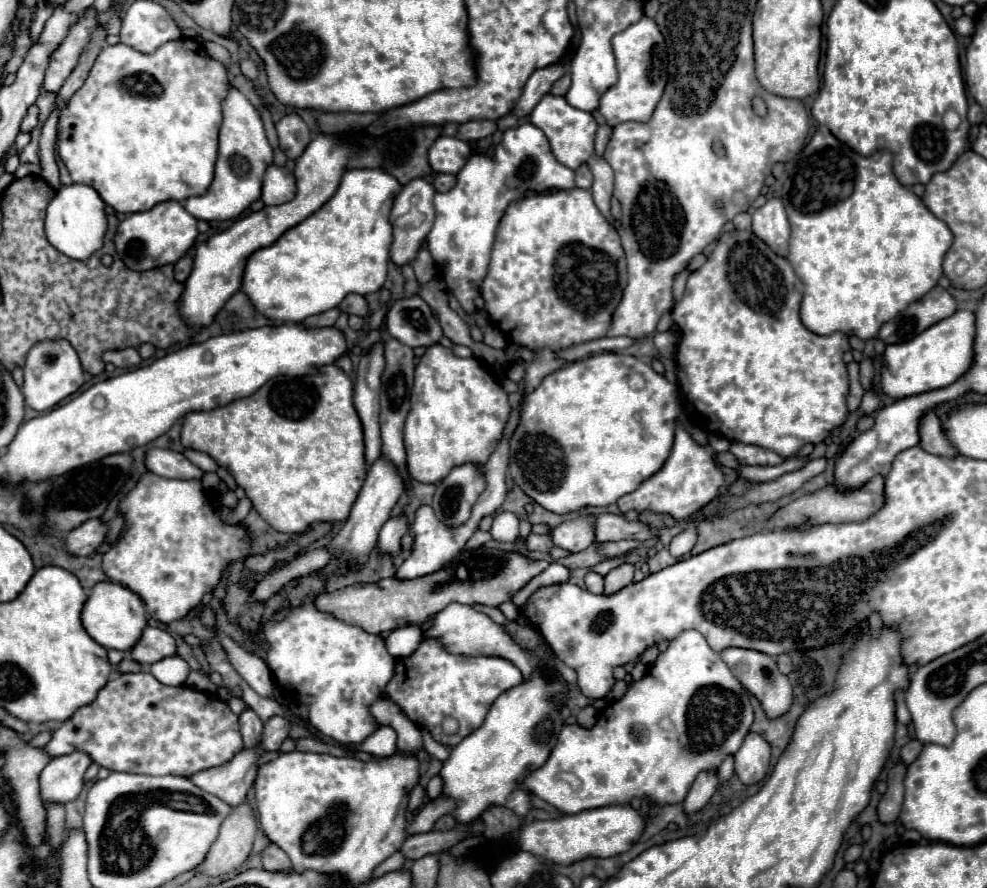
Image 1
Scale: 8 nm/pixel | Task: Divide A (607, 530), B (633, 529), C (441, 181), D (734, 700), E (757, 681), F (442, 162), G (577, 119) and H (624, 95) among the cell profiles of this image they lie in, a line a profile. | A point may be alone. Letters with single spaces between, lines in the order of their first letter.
A B
C
D
E
F
G
H

